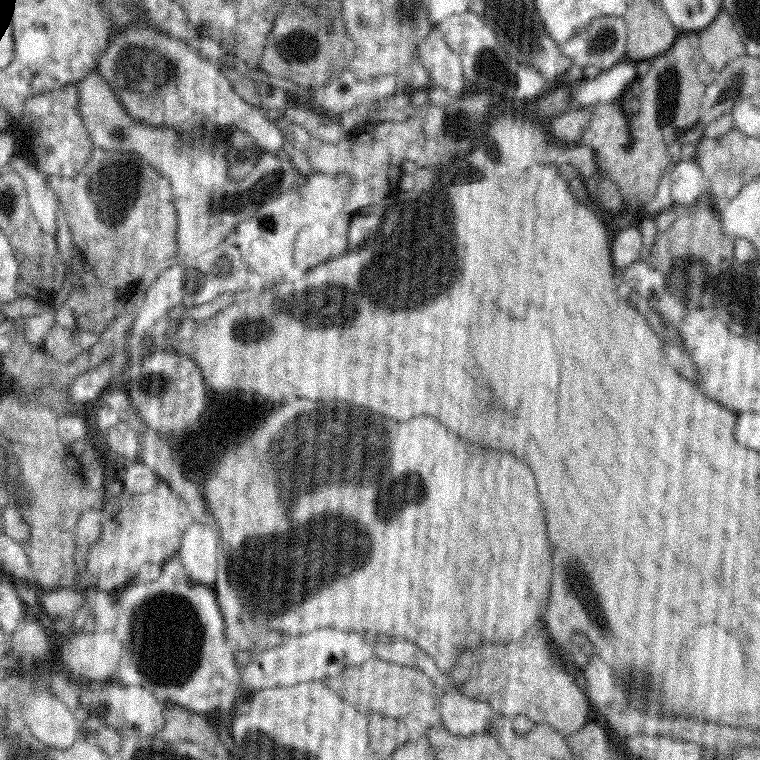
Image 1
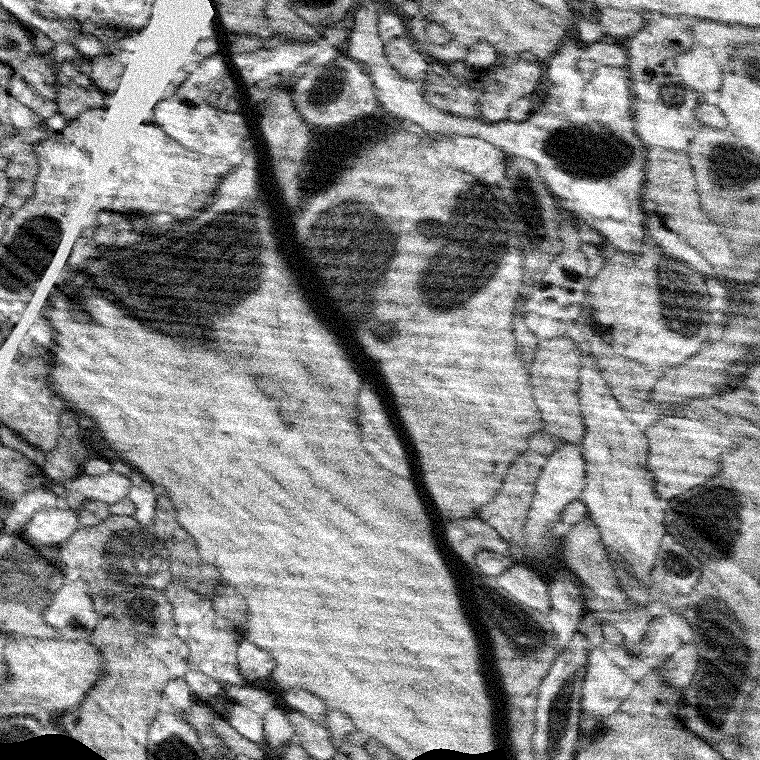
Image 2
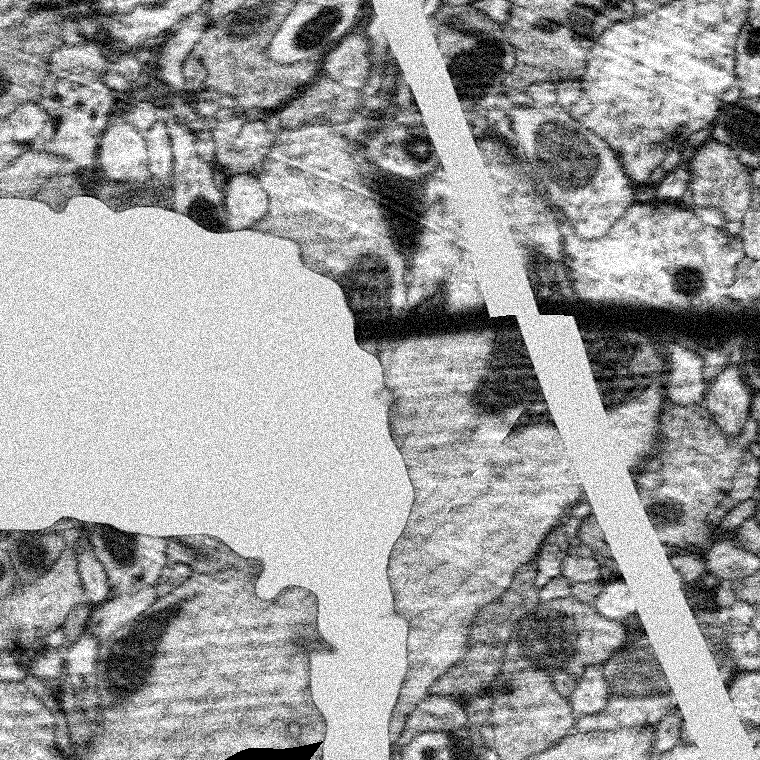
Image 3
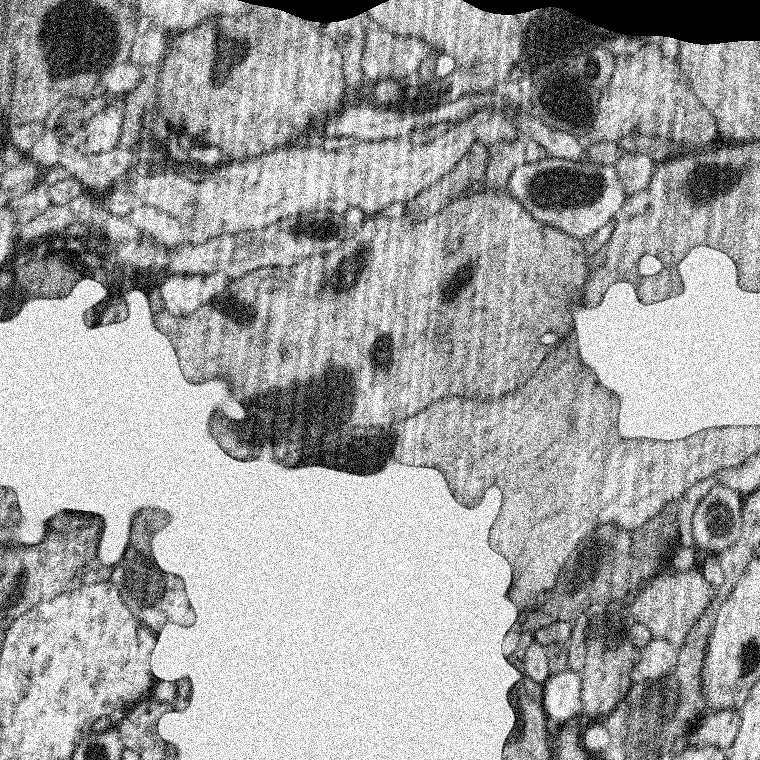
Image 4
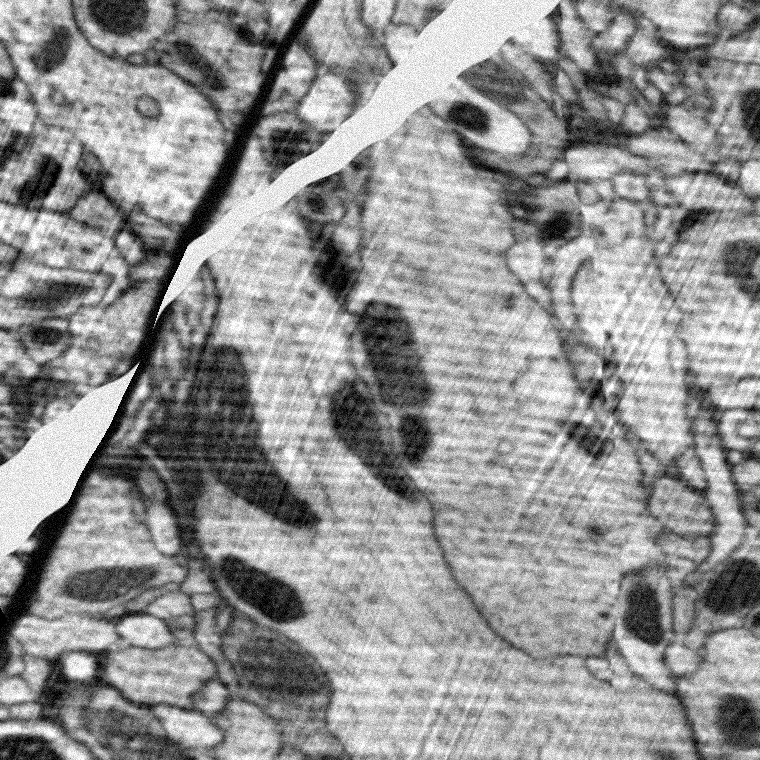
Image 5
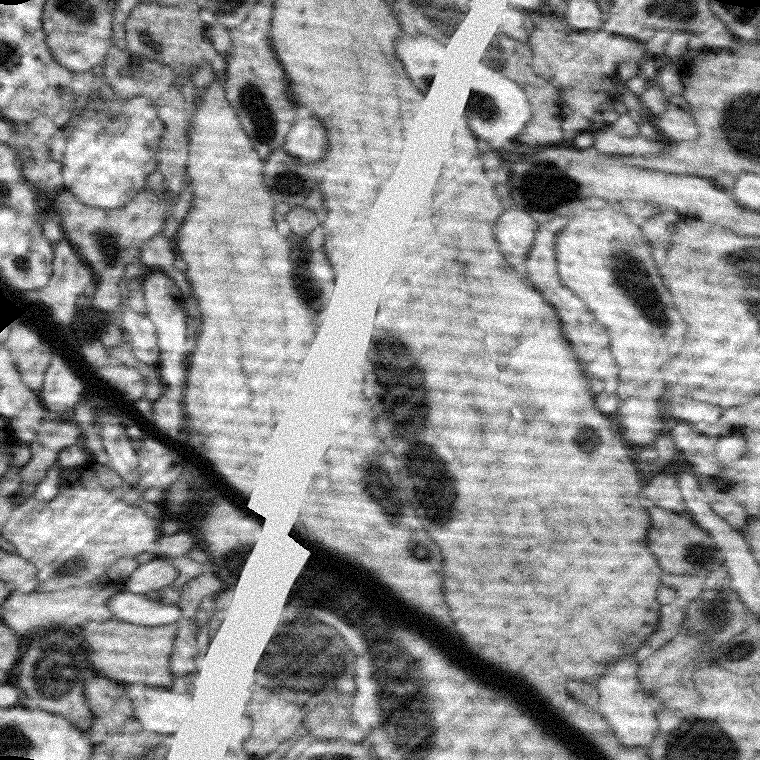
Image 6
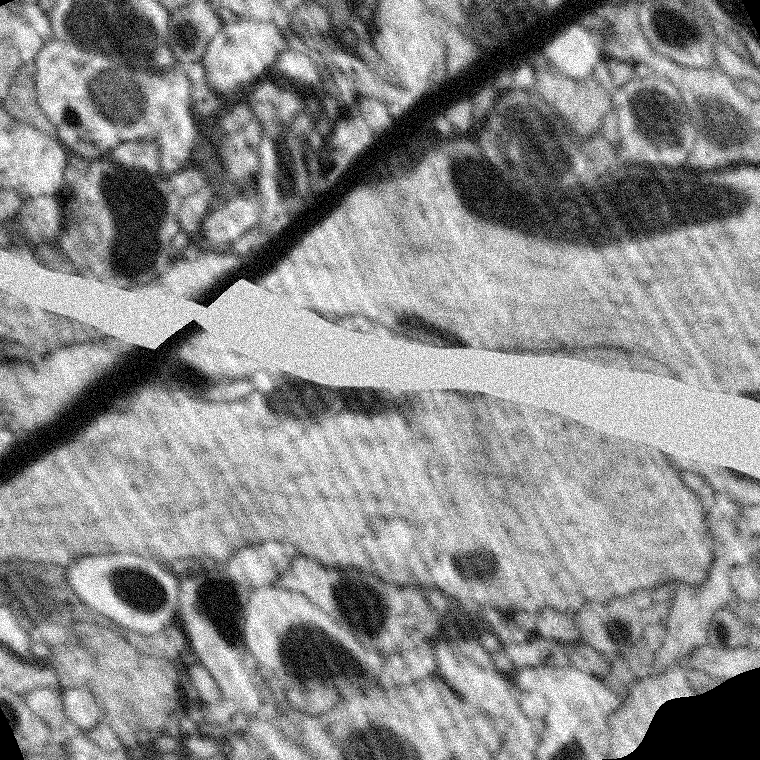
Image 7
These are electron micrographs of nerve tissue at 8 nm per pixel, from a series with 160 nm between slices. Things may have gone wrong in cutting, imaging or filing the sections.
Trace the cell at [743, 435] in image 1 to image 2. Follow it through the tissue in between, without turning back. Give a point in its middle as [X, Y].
[255, 663]

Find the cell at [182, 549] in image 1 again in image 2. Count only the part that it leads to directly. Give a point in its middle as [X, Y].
[473, 155]

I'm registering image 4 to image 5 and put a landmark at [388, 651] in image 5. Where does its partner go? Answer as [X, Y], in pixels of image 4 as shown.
[583, 442]

